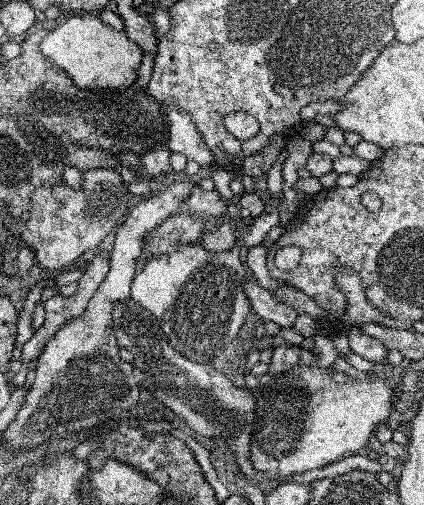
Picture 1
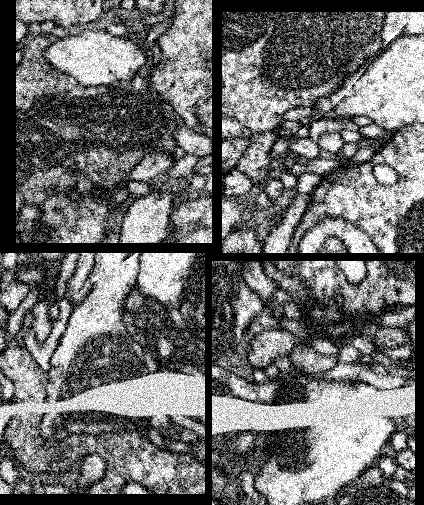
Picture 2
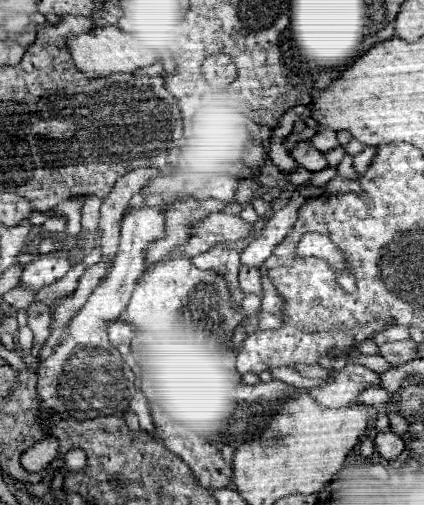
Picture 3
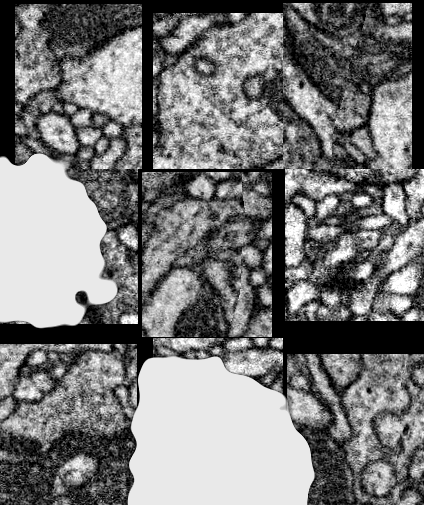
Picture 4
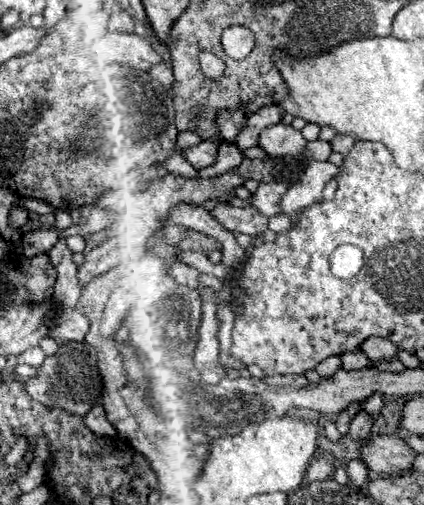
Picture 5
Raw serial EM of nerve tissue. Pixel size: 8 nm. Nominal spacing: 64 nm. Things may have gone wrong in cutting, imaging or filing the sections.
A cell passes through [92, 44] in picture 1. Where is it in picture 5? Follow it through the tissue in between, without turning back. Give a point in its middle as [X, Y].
[131, 50]

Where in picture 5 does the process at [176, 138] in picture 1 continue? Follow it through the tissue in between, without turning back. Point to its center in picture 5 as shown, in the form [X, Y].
[199, 159]

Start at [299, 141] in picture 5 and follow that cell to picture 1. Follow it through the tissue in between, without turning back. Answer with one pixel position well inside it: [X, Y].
[318, 165]

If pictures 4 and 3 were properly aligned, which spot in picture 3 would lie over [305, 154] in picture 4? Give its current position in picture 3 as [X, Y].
[174, 487]

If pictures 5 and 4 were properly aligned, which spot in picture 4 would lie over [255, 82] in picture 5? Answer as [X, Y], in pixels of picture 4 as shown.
[24, 67]

